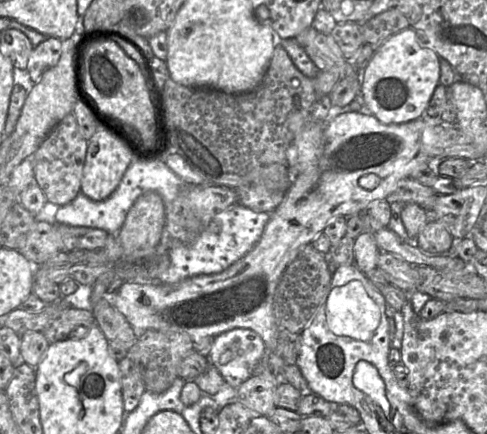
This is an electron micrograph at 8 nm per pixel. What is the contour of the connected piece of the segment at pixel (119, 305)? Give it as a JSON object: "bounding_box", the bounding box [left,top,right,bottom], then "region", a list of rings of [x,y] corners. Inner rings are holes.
{"bounding_box":[115,105,468,351],"region":[[[362,105],[360,112],[343,112],[326,124],[323,153],[318,162],[307,172],[295,177],[283,202],[271,213],[258,243],[239,261],[218,274],[198,275],[175,285],[160,283],[139,284],[125,282],[118,290],[115,308],[127,319],[136,337],[147,330],[187,333],[197,351],[203,350],[219,334],[235,329],[247,328],[259,334],[266,351],[275,351],[278,343],[279,326],[274,316],[274,298],[280,279],[286,268],[296,259],[301,250],[322,232],[334,218],[350,217],[364,213],[371,201],[386,199],[395,191],[399,181],[410,177],[420,164],[440,156],[451,144],[468,142],[456,123],[443,121],[439,116],[422,117],[404,123],[384,124]],[[368,174],[378,177],[378,184],[372,189],[360,185],[360,179]]]}

